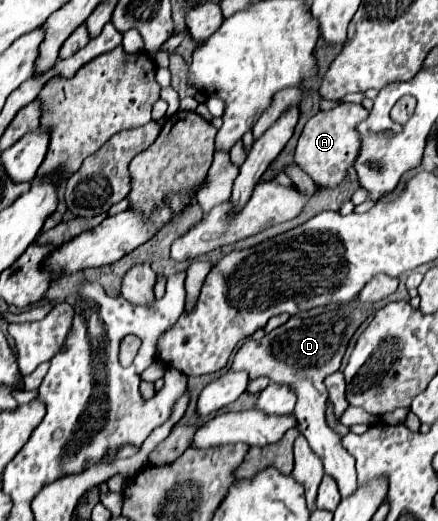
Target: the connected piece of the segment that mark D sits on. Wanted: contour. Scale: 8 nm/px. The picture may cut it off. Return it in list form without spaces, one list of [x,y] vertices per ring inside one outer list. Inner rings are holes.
[[[353,303],[343,305],[339,309],[325,311],[317,317],[299,319],[291,317],[285,325],[273,329],[269,335],[265,335],[261,341],[245,341],[245,345],[237,351],[233,359],[233,369],[245,369],[249,371],[251,379],[267,375],[271,381],[287,383],[297,391],[297,421],[299,429],[309,441],[311,449],[321,457],[325,465],[325,473],[331,475],[343,497],[351,495],[357,489],[357,473],[355,473],[355,461],[347,453],[347,449],[341,445],[341,437],[335,429],[327,425],[325,411],[327,411],[327,389],[323,385],[323,379],[335,371],[339,371],[345,349],[359,329],[359,325],[377,311],[375,309],[361,309]]]

